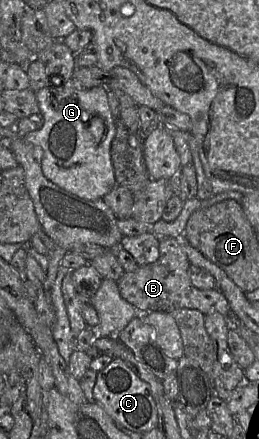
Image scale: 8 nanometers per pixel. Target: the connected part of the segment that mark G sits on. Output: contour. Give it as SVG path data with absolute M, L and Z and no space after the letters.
M70 83L62 88L48 86L36 91L44 124L41 129L22 136L43 149L42 170L48 180L89 200L103 199L116 185L111 146L117 119L109 106L107 90L104 86L85 89Z

